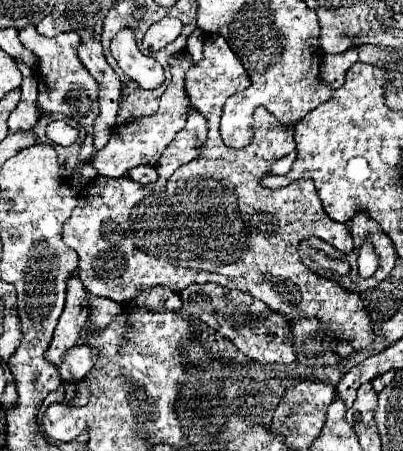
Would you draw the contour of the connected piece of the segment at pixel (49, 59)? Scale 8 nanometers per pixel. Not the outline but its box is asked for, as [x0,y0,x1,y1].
[18,26,100,162]

